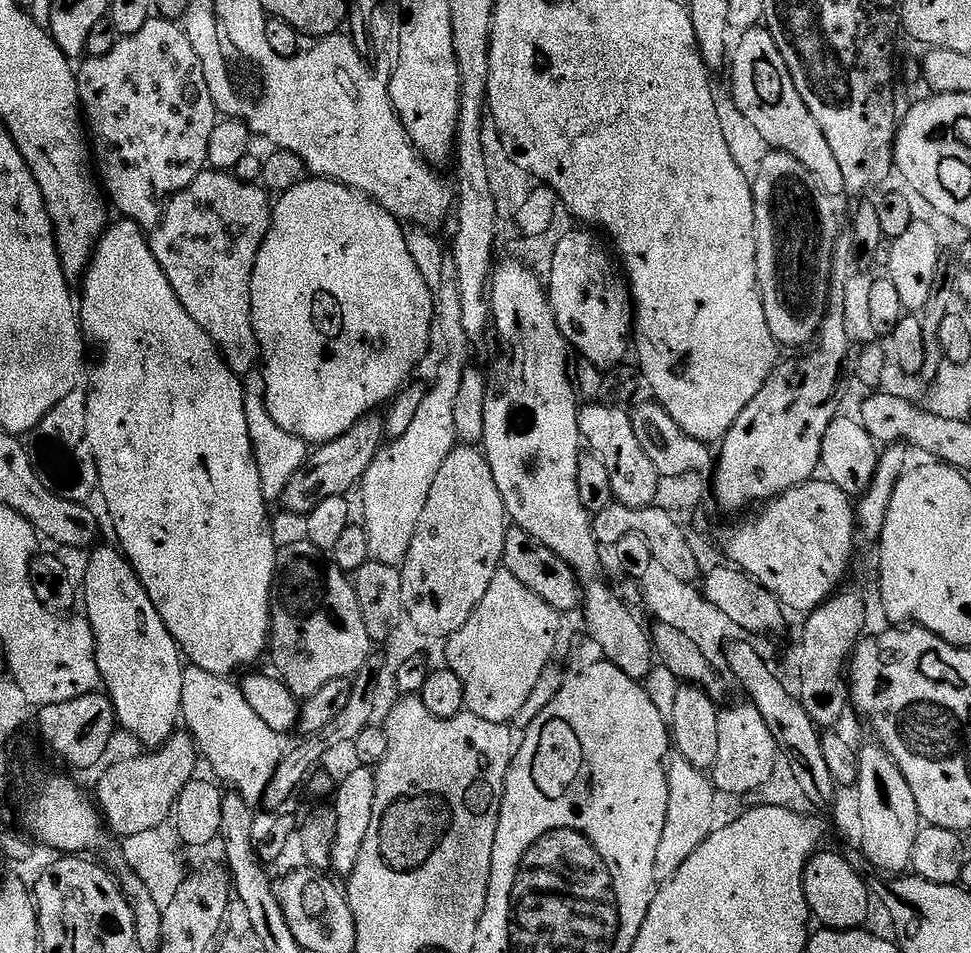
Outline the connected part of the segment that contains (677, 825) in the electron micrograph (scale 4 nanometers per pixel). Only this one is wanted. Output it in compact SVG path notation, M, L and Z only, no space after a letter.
M679 758L667 765L668 805L666 806L666 826L662 830L662 842L658 842L656 859L656 879L670 880L686 858L706 842L706 838L717 827L716 799L718 793L709 777L701 769L690 766L690 762Z

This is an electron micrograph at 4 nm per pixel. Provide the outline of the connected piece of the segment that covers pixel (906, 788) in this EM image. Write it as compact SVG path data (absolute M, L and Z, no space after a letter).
M873 742L873 744L859 745L858 759L860 761L860 769L858 770L855 788L858 790L859 795L859 812L862 813L862 856L865 856L877 868L877 873L907 873L912 863L914 842L918 838L922 827L918 802L914 802L914 790L910 790L910 782L906 782L902 770L898 770L894 758L884 749L883 744Z

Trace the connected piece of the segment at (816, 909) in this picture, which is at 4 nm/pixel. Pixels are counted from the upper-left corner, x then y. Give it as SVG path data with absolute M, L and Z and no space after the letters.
M820 850L808 861L804 871L804 889L809 913L821 920L828 930L860 930L868 920L870 888L864 880L843 860L832 852Z

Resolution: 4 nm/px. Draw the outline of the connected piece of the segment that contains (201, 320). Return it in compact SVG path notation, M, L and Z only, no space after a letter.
M205 170L198 174L198 178L194 178L194 182L177 196L167 201L164 214L160 218L160 226L151 233L150 243L152 245L152 253L158 262L158 266L162 266L162 270L166 274L166 278L170 282L170 286L174 290L174 294L178 298L178 302L182 302L182 306L186 310L186 314L190 314L190 318L194 318L194 322L198 322L198 326L202 326L202 330L206 330L206 334L216 347L220 350L220 355L228 361L228 369L235 376L244 378L252 367L257 367L260 360L260 344L256 341L256 331L252 325L252 303L250 302L250 282L254 274L254 262L258 258L258 250L262 250L262 242L266 238L266 234L272 225L272 209L273 201L270 199L269 193L263 187L254 184L244 184L241 180L237 180L235 175L226 172L217 172L215 170Z

